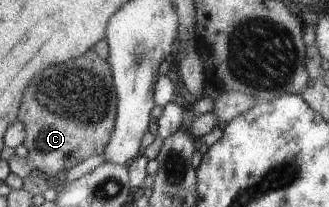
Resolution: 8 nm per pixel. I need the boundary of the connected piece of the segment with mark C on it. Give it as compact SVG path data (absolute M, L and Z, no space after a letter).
M92 50L72 64L46 68L24 92L18 121L24 125L24 146L33 170L45 178L61 178L78 163L105 151L117 113L111 66Z

